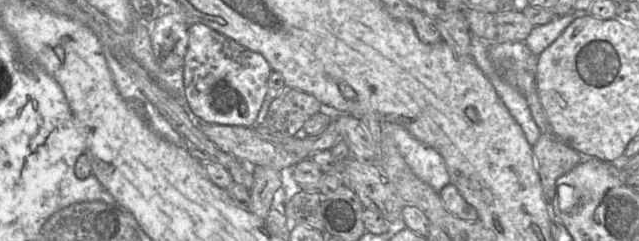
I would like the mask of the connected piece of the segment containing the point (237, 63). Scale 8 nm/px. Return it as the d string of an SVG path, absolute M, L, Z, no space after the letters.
M204 24L189 25L188 36L183 62L184 103L204 123L252 127L273 71L266 59Z

